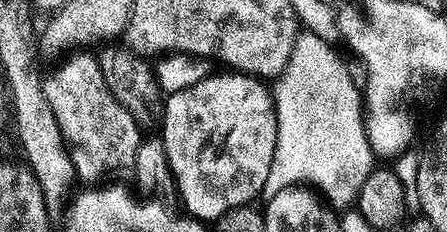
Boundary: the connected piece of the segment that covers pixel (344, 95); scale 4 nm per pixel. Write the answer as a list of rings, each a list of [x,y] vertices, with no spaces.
[[[306,29],[295,36],[294,49],[286,67],[272,84],[272,101],[278,121],[277,143],[273,162],[260,196],[271,200],[277,192],[292,185],[310,185],[324,197],[332,208],[347,209],[357,200],[360,191],[375,167],[375,156],[368,141],[364,123],[363,95],[355,83],[346,63],[337,55],[330,42]]]

